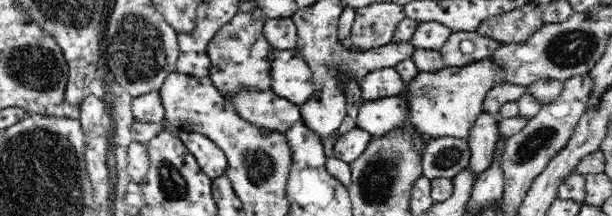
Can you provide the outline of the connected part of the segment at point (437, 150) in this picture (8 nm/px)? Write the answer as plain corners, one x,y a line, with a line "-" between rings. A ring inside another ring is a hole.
467,137
432,138
423,148
422,170
423,176
430,179
450,178
464,171
470,163
469,143

